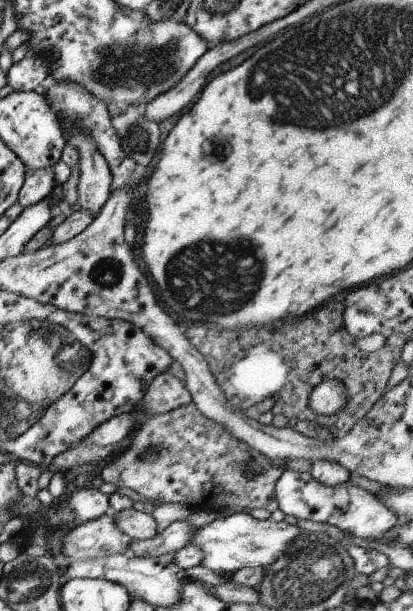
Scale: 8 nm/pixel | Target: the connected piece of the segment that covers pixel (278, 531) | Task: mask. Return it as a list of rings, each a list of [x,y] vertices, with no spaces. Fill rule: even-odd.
[[[233,512],[223,518],[213,520],[209,525],[196,529],[195,535],[189,544],[196,545],[203,553],[201,566],[211,571],[220,571],[218,575],[229,576],[234,571],[243,568],[264,568],[280,558],[290,543],[298,537],[301,532],[294,524],[281,520],[273,522],[270,520],[256,520],[245,512]]]

